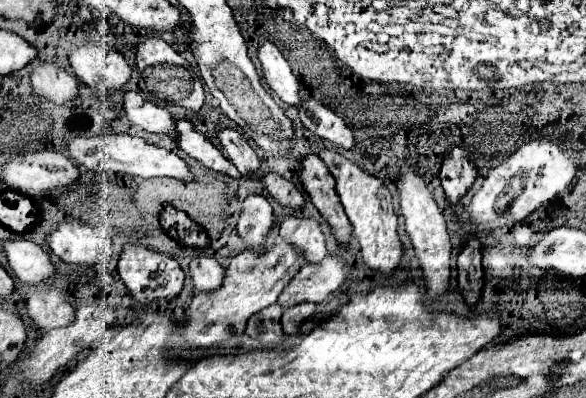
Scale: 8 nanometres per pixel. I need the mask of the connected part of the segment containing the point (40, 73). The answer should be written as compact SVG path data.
M38 62L32 64L30 82L34 92L50 98L56 104L64 104L78 94L78 82L70 76L58 62Z

